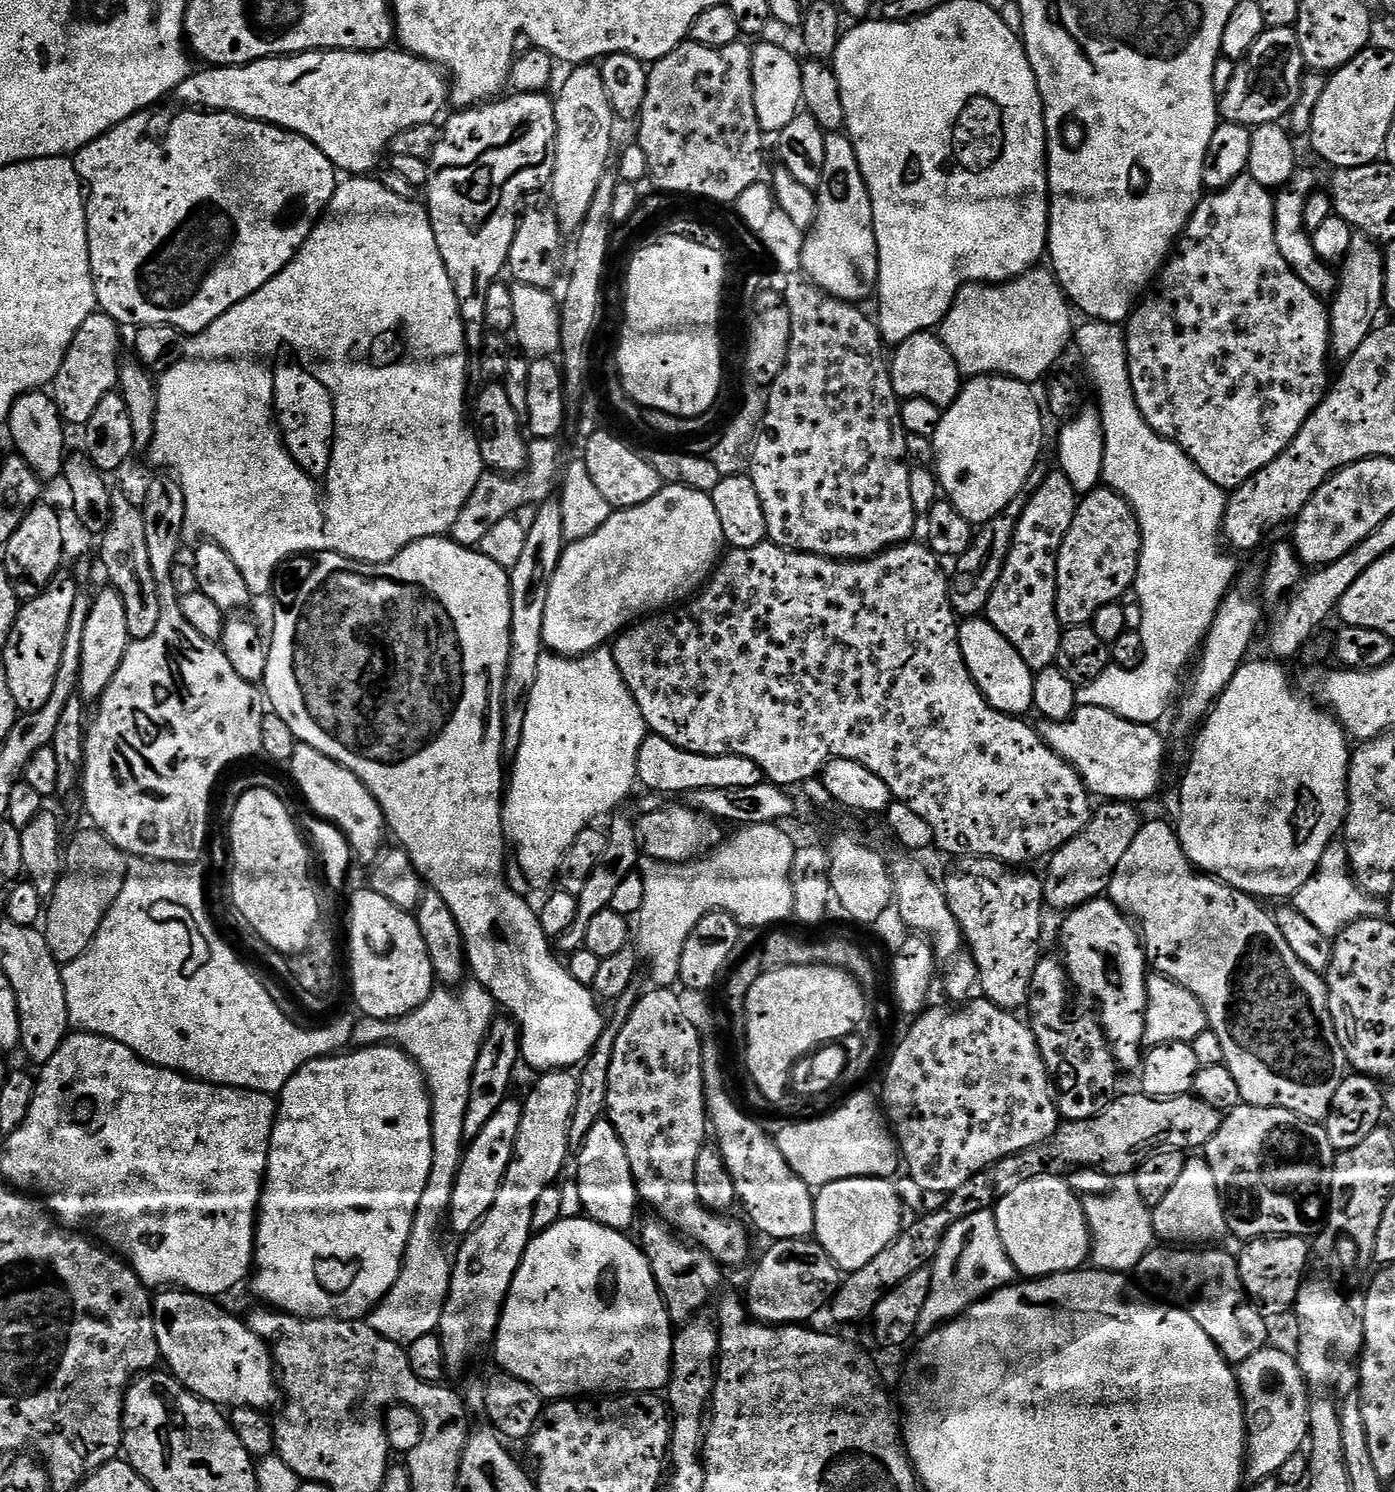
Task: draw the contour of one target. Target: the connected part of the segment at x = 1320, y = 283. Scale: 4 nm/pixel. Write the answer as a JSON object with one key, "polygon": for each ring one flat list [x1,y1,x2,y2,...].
{"polygon":[[1301,167,1292,176,1292,179,1275,193,1274,199,1274,238,1278,242,1278,254,1286,258,1286,266,1310,286,1312,293,1321,298,1328,298,1336,291,1338,276,1329,265,1321,260,1320,255,1314,250,1312,238,1304,228,1302,210,1306,206,1308,197,1317,191,1316,176,1310,169]]}

